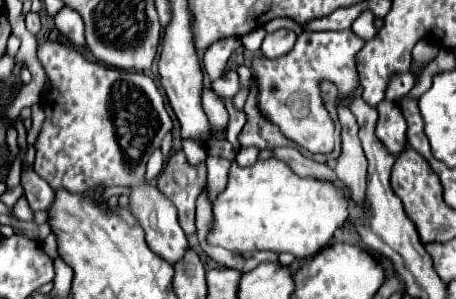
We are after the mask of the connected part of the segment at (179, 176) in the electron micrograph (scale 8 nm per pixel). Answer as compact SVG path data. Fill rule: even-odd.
M183 151L173 153L159 175L157 189L177 207L179 225L181 229L185 229L187 237L195 233L195 201L203 193L206 181L206 165L191 167L185 161Z

